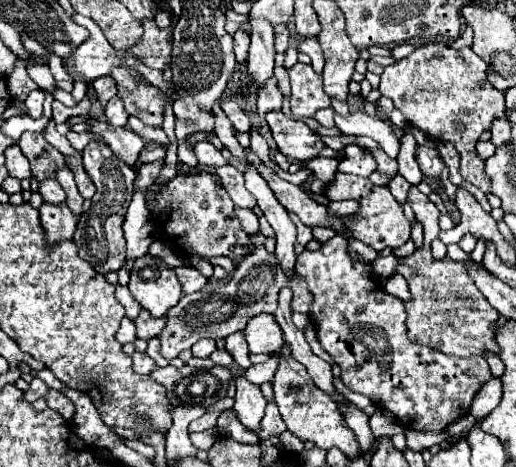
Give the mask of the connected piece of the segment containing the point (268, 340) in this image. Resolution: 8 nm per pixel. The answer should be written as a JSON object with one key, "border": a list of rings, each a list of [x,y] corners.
{"border":[[[262,313],[248,321],[244,329],[244,339],[248,343],[250,353],[278,353],[284,347],[282,329],[274,321],[272,315]]]}

